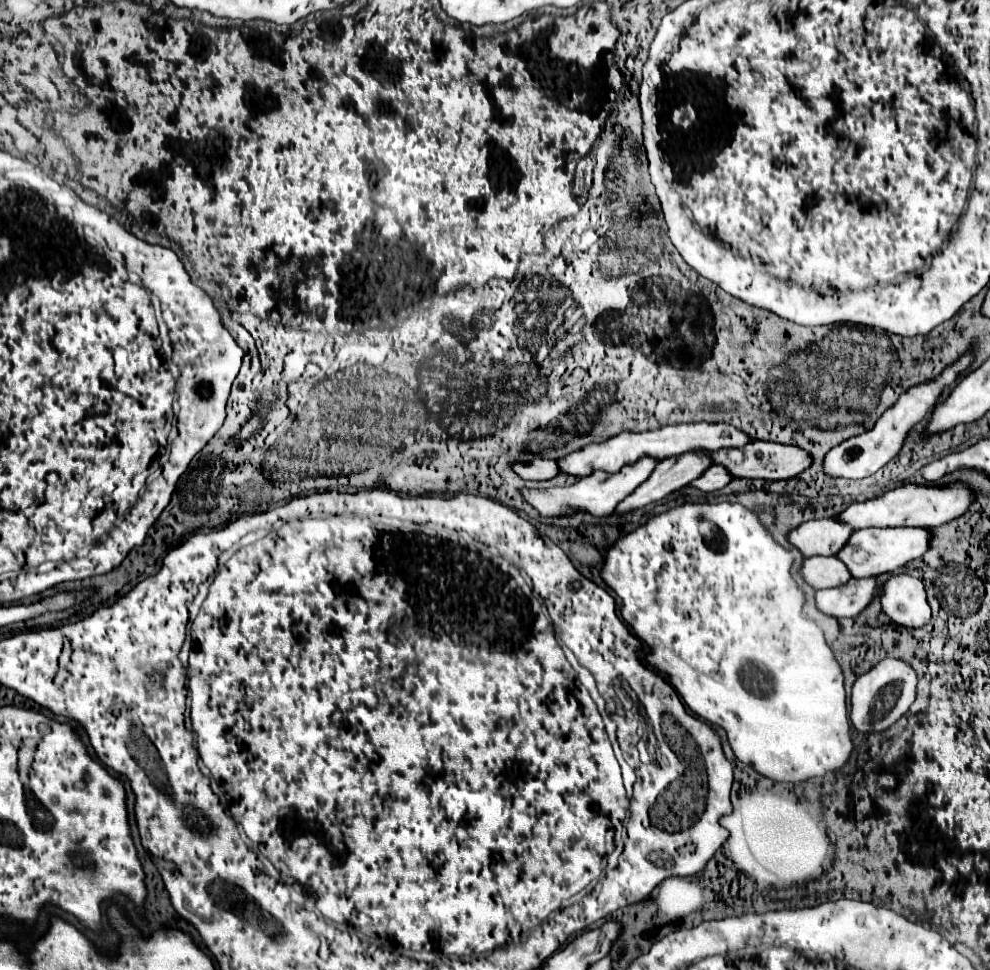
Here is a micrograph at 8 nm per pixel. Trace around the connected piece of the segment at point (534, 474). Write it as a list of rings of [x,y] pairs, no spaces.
[[[533,459],[529,463],[513,463],[513,469],[523,479],[543,481],[559,475],[559,467],[555,467],[555,459]]]

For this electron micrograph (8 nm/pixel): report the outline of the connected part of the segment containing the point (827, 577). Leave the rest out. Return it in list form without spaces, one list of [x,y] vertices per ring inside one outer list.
[[[815,555],[805,559],[803,577],[815,589],[827,589],[827,587],[837,587],[841,583],[847,583],[851,579],[851,573],[833,555],[831,557]]]

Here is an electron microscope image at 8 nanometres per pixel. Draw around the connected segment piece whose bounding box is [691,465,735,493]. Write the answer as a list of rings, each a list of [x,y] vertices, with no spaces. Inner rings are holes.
[[[709,467],[699,479],[695,479],[691,485],[705,491],[705,493],[711,493],[711,491],[719,491],[723,489],[727,483],[731,483],[735,477],[733,475],[727,475],[727,471],[723,471],[723,467]]]

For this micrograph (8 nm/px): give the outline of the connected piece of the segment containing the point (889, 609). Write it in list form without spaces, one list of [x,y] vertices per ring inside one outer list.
[[[893,575],[881,591],[883,611],[905,627],[923,627],[931,621],[931,607],[927,603],[925,585],[911,575]]]

